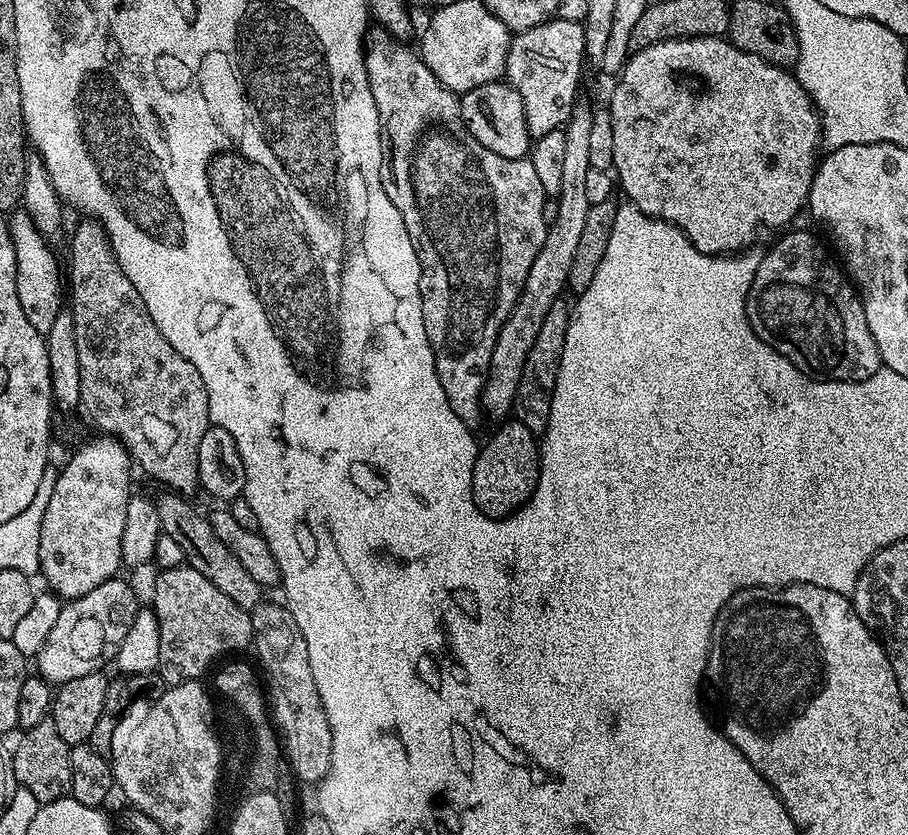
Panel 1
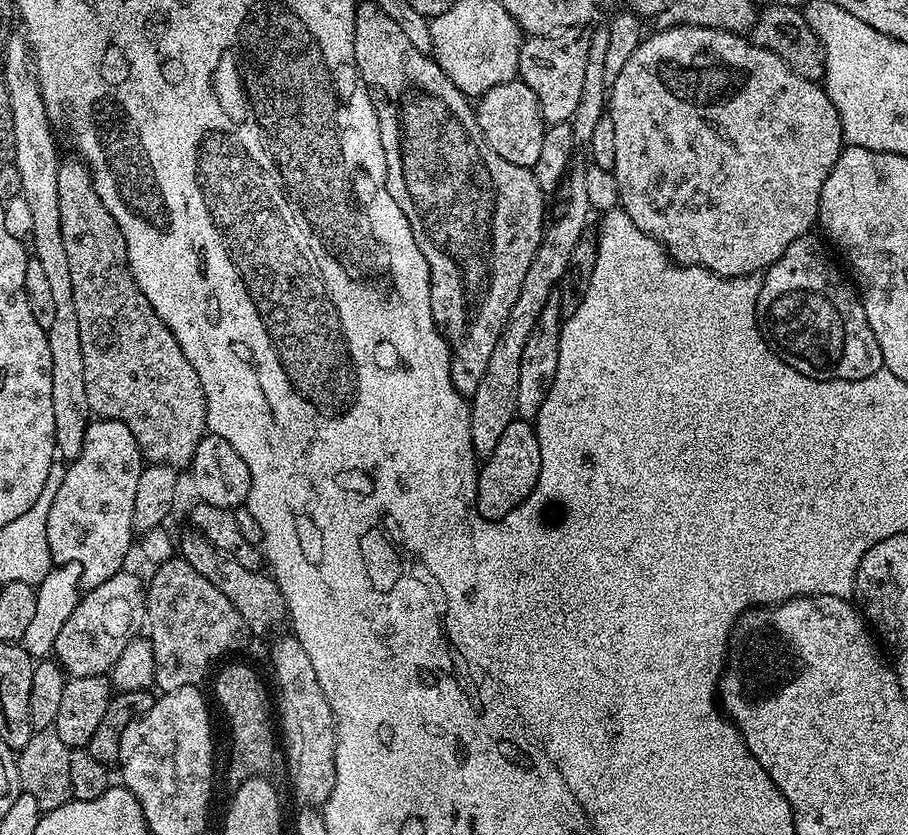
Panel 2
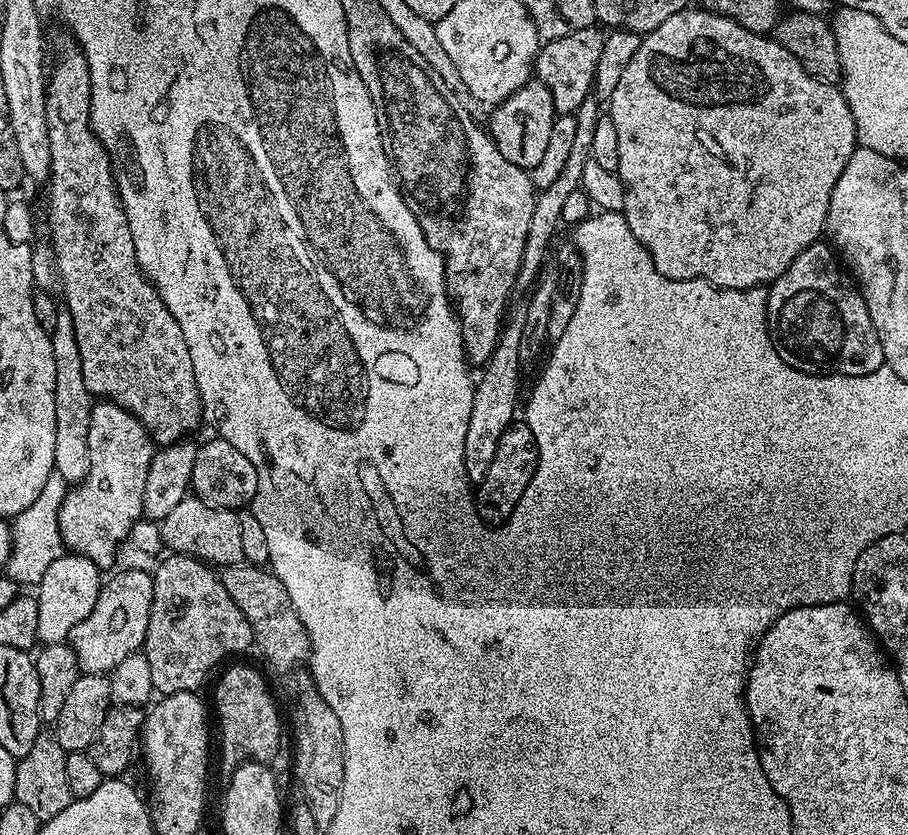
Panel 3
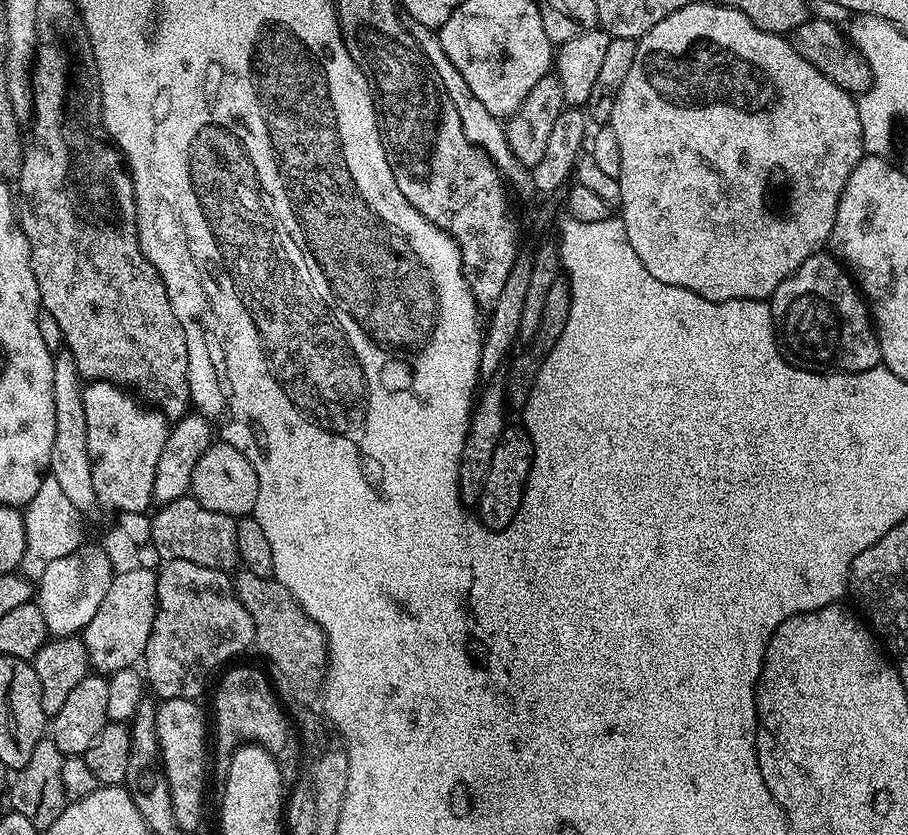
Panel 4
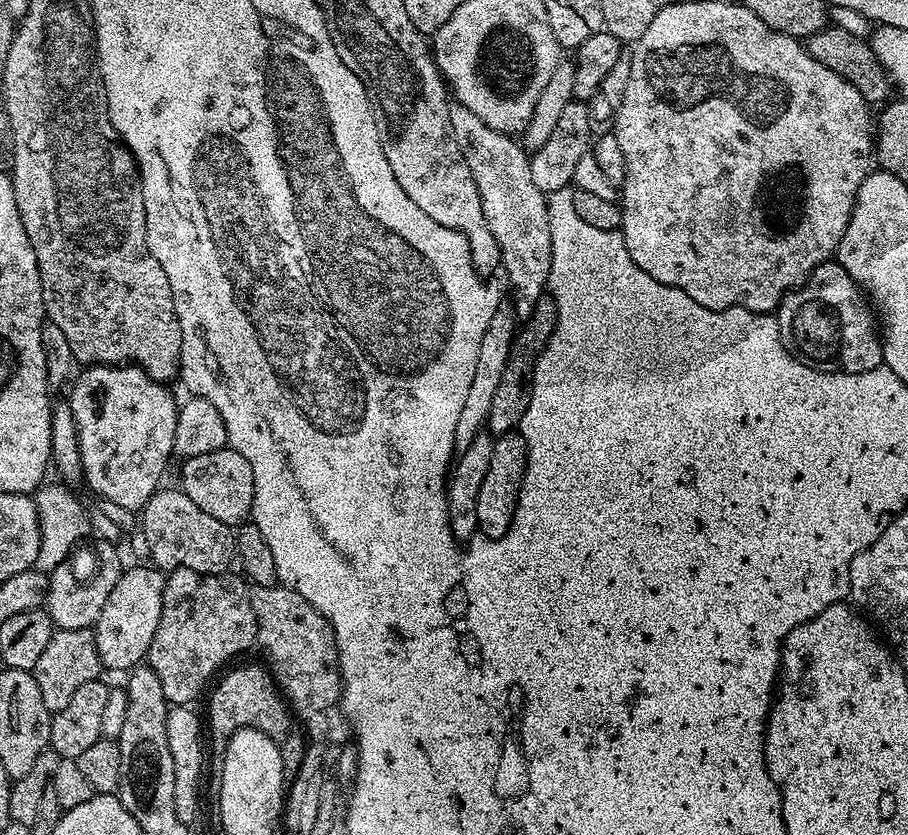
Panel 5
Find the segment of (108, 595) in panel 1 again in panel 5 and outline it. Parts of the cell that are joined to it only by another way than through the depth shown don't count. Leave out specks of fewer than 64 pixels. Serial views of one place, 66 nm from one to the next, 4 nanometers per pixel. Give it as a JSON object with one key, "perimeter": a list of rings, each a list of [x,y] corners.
{"perimeter":[[[155,566],[148,568],[128,568],[121,571],[114,590],[102,614],[96,619],[96,649],[101,665],[112,672],[127,673],[145,663],[150,642],[154,642],[154,630],[158,630],[158,618],[162,618],[162,594],[165,573]]]}

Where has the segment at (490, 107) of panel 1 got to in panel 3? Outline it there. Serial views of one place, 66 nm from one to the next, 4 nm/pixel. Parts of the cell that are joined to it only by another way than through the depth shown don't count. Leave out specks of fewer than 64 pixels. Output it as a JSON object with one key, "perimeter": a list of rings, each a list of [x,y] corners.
{"perimeter":[[[535,78],[529,80],[514,94],[510,94],[510,98],[495,105],[491,112],[492,117],[489,118],[488,124],[486,123],[486,128],[492,141],[498,146],[502,158],[525,170],[538,166],[550,138],[550,129],[554,127],[558,115],[554,98],[550,96],[550,90],[545,84]]]}

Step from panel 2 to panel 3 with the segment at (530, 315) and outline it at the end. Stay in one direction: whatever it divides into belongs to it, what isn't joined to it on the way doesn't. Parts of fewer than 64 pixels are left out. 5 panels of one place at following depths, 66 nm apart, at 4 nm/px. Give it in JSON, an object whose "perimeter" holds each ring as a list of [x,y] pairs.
{"perimeter":[[[517,310],[513,316],[511,313],[501,327],[500,337],[490,358],[482,365],[481,372],[484,373],[475,381],[474,406],[470,406],[470,426],[466,426],[466,442],[462,453],[464,474],[469,485],[479,486],[482,478],[486,478],[486,470],[490,470],[490,462],[494,462],[494,454],[498,450],[502,434],[506,434],[508,427],[517,419],[516,395],[520,392],[523,329],[523,311]]]}

